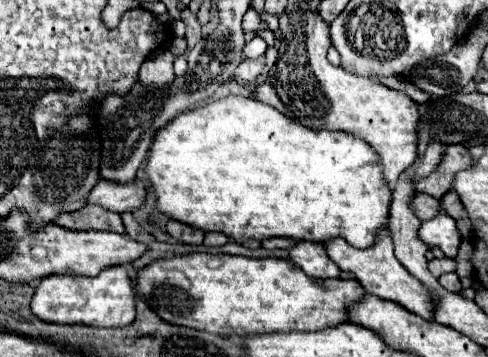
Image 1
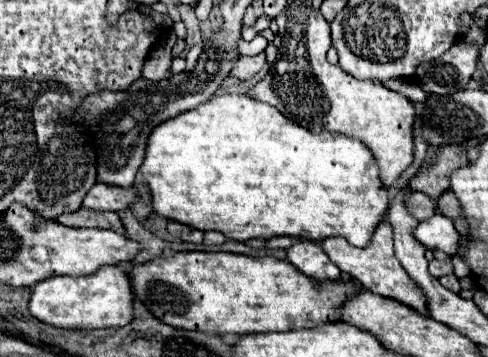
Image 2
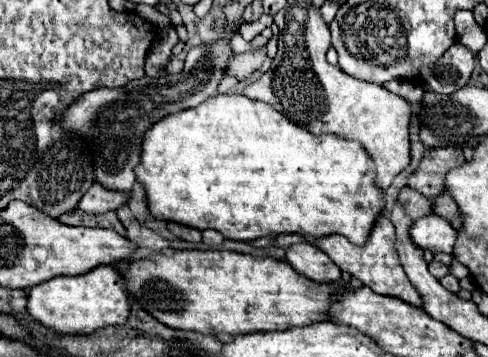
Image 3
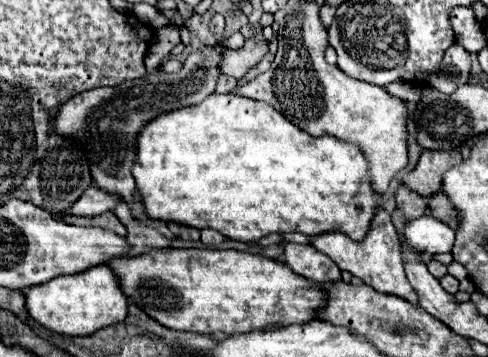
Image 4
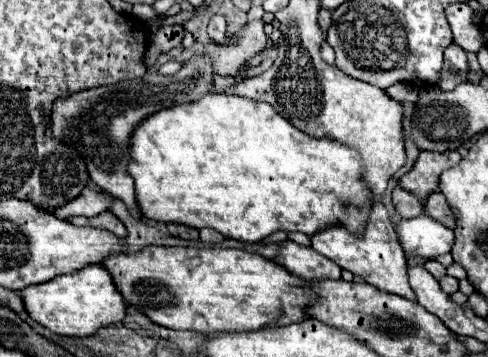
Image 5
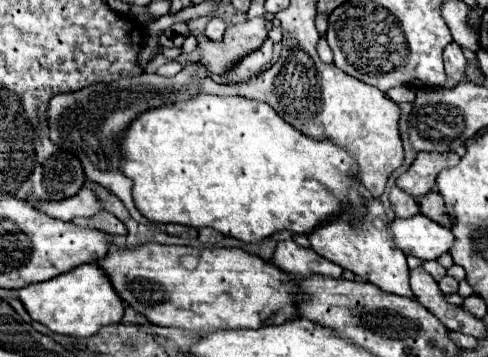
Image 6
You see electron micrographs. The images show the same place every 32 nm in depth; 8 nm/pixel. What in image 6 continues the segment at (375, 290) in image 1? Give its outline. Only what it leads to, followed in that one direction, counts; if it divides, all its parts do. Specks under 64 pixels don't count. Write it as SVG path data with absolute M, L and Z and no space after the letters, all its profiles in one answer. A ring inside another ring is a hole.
M366 198L366 216L356 226L350 224L352 212L346 208L340 218L334 218L326 222L322 228L316 228L312 234L308 234L312 250L316 250L320 256L328 258L330 262L342 266L344 270L350 270L358 276L362 276L366 282L376 284L384 292L400 294L400 296L414 296L408 284L408 264L404 252L392 244L392 232L388 232L388 218L386 208L376 198Z

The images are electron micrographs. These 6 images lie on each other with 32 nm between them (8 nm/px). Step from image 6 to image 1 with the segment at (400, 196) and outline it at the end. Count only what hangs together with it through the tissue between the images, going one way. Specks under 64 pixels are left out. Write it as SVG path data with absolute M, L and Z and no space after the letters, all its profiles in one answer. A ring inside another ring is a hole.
M418 192L418 194L414 196L414 200L412 200L412 208L414 208L416 216L418 216L422 222L426 222L426 220L430 220L430 218L434 218L434 216L438 216L438 214L442 212L440 200L436 200L436 198L428 196L428 194L420 194L420 192Z

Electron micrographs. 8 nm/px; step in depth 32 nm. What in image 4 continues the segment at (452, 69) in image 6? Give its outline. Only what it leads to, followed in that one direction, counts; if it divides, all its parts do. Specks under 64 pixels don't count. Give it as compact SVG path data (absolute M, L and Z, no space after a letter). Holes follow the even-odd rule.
M452 44L440 62L440 68L436 70L436 76L430 78L426 84L430 88L436 88L444 94L452 94L460 84L468 82L472 70L470 52L466 52L460 44Z

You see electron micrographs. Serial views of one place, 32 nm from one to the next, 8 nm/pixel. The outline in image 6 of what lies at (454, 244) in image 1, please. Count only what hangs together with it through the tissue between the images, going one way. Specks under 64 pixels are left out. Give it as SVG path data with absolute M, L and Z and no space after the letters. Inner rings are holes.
M422 214L394 220L392 234L396 246L406 256L416 256L420 260L436 260L440 254L448 252L454 242L454 236L448 228Z

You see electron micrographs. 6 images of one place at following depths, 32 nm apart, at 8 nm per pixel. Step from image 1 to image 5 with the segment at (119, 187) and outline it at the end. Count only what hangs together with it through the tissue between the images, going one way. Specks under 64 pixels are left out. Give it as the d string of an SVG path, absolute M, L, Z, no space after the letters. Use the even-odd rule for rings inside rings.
M88 186L82 190L82 194L74 200L70 200L66 206L62 208L54 208L54 210L48 210L52 212L56 218L60 220L68 220L72 216L86 216L86 218L92 218L104 210L108 210L112 206L114 198L104 194L102 190L96 190L94 186Z

